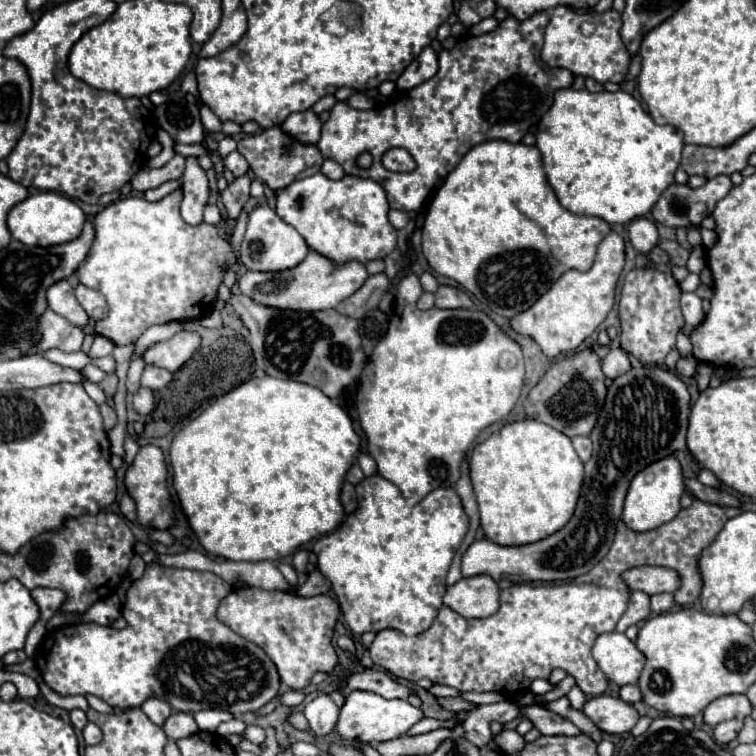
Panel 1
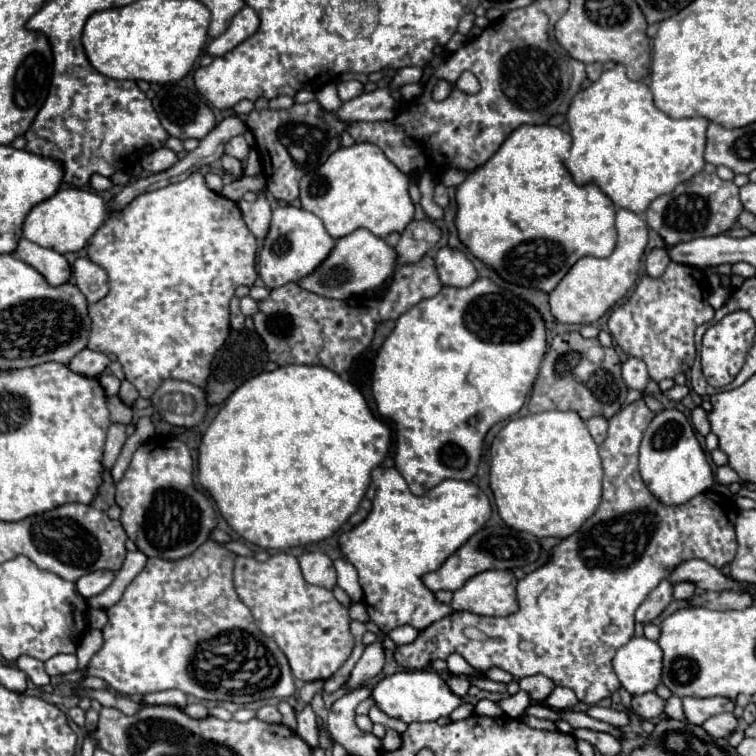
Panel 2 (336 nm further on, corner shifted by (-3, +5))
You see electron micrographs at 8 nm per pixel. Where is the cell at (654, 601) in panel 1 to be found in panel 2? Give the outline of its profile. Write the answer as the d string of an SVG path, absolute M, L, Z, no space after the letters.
M681 582L681 584L675 584L673 586L673 598L675 600L689 600L695 592L695 584L691 582Z

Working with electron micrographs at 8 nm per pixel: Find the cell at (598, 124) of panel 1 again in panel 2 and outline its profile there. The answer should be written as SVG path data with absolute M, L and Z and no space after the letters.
M617 64L611 70L605 70L597 82L589 88L579 90L571 98L571 106L565 114L571 128L573 146L565 158L565 168L573 176L575 184L597 184L603 194L607 194L617 208L627 208L635 214L643 214L647 206L671 192L677 184L691 180L697 172L703 170L703 150L705 150L705 130L709 120L705 118L687 118L673 120L661 110L655 108L651 90L643 82L633 82L625 76L625 68Z

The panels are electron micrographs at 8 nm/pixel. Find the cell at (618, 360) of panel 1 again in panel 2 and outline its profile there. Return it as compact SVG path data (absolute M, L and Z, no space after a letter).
M627 358L623 364L623 380L629 388L635 388L639 392L645 390L647 382L649 382L649 374L647 374L647 366L643 360L639 358Z

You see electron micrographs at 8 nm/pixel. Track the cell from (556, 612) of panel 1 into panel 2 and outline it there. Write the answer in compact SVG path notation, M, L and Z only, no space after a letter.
M637 400L637 402L629 404L629 406L625 406L623 410L619 410L619 412L609 420L609 434L607 434L605 442L599 446L599 456L601 456L601 460L603 460L603 472L605 472L605 476L603 476L603 496L601 496L601 504L599 504L599 508L595 510L595 514L581 526L581 534L575 532L573 536L561 540L561 544L553 550L553 558L551 558L543 568L539 568L539 570L527 574L523 580L517 582L517 602L519 602L519 610L517 610L515 614L497 618L497 616L475 616L475 614L471 614L471 612L453 612L453 614L449 614L449 616L445 616L445 618L433 622L433 624L427 626L425 630L421 630L419 636L417 636L411 644L397 646L397 648L395 648L395 662L397 662L399 666L403 666L403 668L409 668L409 670L425 670L425 668L431 666L433 660L437 660L437 658L443 658L443 660L445 660L449 654L457 652L457 654L461 654L473 668L477 668L479 672L487 672L489 668L497 666L497 668L501 668L501 670L513 674L515 680L521 680L521 678L525 678L525 676L543 674L543 676L547 676L549 680L553 680L555 686L567 686L567 688L571 688L571 690L577 694L579 702L585 702L585 704L597 704L599 700L603 700L603 698L611 696L615 690L619 690L621 684L619 684L617 674L615 674L613 668L611 668L611 658L613 658L613 654L615 654L615 650L617 650L619 646L623 646L623 644L627 644L627 640L631 640L633 630L635 630L635 610L643 604L643 600L649 596L649 592L651 592L663 578L667 578L667 574L671 572L671 568L675 568L675 564L679 564L679 562L683 562L683 560L691 560L691 558L701 558L701 560L707 560L707 562L709 562L711 566L715 566L715 568L723 568L725 564L729 564L729 562L733 560L735 548L737 548L737 544L735 544L735 528L733 528L733 506L731 506L729 500L721 498L717 492L713 492L713 490L703 492L703 494L691 498L689 502L685 502L685 504L681 504L681 506L663 506L663 504L657 502L657 500L649 494L649 490L645 488L645 484L643 484L643 480L641 480L641 474L639 474L639 470L637 470L637 458L639 458L639 444L641 444L643 432L647 430L647 426L649 426L649 422L653 420L653 416L655 416L655 414L645 406L645 402Z

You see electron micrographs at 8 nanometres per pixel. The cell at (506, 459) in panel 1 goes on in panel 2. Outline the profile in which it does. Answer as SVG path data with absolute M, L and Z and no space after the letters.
M539 412L525 418L511 420L491 444L491 470L489 488L495 496L497 512L501 520L519 532L533 534L537 538L567 538L581 528L581 524L595 512L601 496L601 458L597 444L587 432L587 424L575 416L575 412Z

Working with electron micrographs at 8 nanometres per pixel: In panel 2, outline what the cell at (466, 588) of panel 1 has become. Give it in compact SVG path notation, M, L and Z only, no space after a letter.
M511 570L481 572L453 594L451 608L479 616L509 616L517 610L515 584Z

